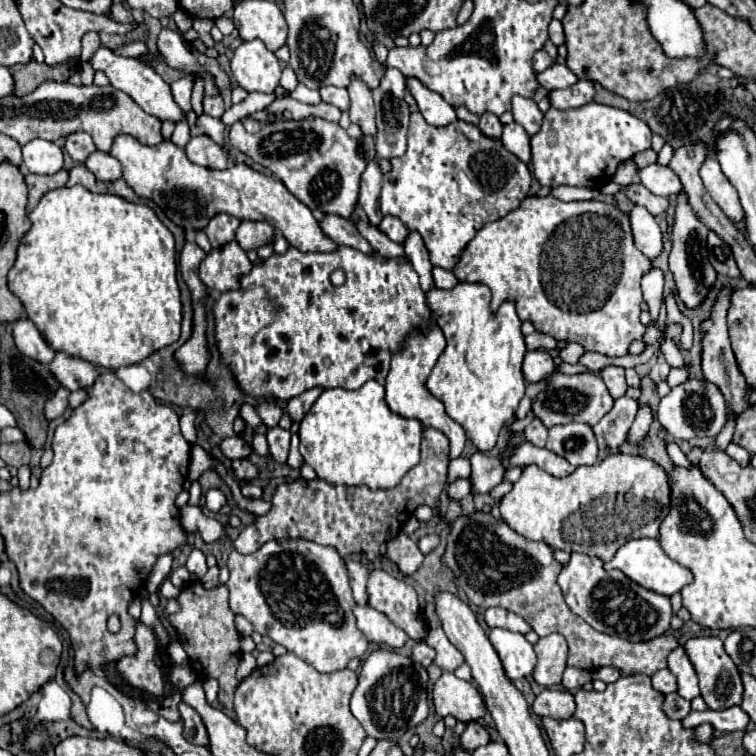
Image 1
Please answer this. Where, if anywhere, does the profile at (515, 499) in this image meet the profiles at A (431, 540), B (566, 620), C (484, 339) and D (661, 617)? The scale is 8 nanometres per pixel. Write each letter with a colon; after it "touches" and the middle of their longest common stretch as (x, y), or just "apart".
A: apart
B: touches (523, 535)
C: apart
D: touches (588, 554)

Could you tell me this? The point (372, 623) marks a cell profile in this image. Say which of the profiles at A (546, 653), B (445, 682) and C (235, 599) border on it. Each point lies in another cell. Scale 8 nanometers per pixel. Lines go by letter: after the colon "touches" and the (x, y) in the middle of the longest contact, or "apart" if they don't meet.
A: apart
B: apart
C: touches (358, 626)

